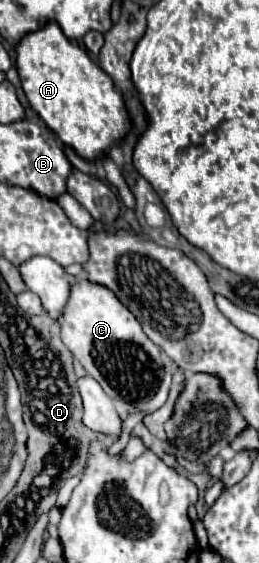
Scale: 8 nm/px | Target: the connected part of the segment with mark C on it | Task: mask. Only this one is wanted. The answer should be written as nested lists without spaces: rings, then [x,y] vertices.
[[[76,280],[70,286],[70,298],[58,322],[64,346],[110,398],[132,404],[156,394],[164,376],[160,348],[150,342],[140,322],[122,306],[112,290],[92,284],[90,280]]]

